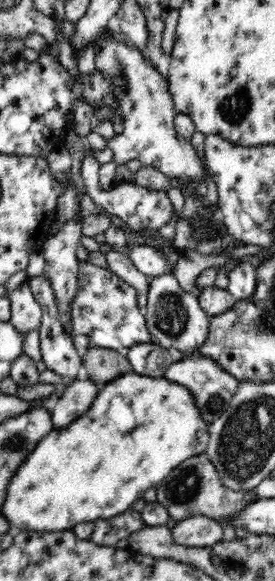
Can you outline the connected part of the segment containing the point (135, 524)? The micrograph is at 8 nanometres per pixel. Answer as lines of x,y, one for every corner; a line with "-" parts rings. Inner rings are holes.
127,509
123,514
109,519
93,522
85,521
72,528
74,535
81,539
97,543
99,546
121,545
136,530
147,526
141,513

